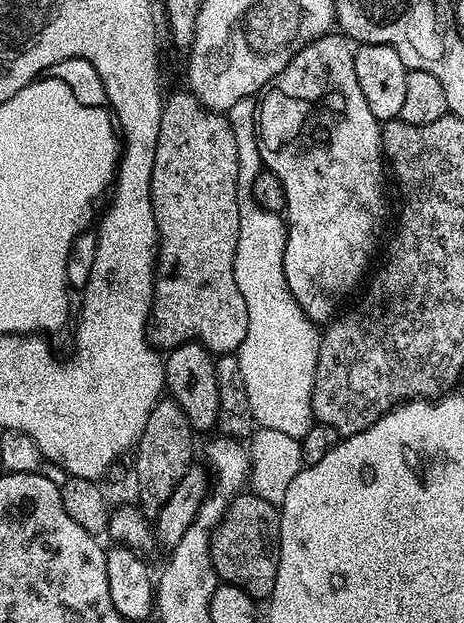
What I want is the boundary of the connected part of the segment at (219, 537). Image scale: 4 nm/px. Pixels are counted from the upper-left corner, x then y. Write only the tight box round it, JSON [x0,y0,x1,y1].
[210,491,279,599]

